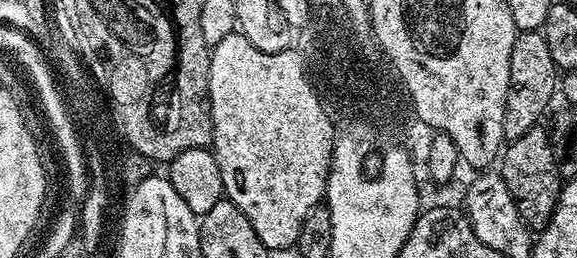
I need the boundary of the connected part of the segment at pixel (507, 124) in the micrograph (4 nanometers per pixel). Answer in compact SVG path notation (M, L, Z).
M522 31L519 32L517 39L512 47L512 59L510 60L510 83L512 88L508 91L508 99L506 100L506 121L504 122L504 138L507 142L520 139L520 135L524 135L529 129L535 128L539 124L538 121L546 113L546 108L550 105L554 93L556 97L556 86L560 81L560 73L556 68L552 54L548 52L548 43L543 39L541 32L538 31Z

